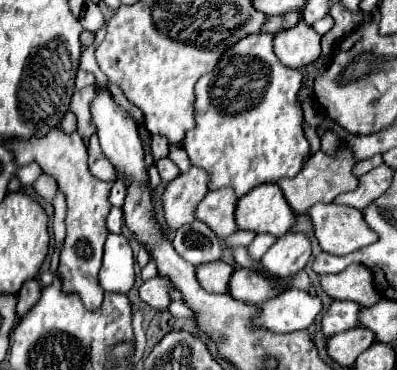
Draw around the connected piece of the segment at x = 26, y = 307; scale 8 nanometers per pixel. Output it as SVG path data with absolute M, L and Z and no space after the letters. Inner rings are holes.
M36 279L26 281L22 285L22 289L18 293L18 307L16 307L16 313L18 313L20 319L36 305L36 301L40 299L40 293L42 293L42 287L40 287L40 283Z

